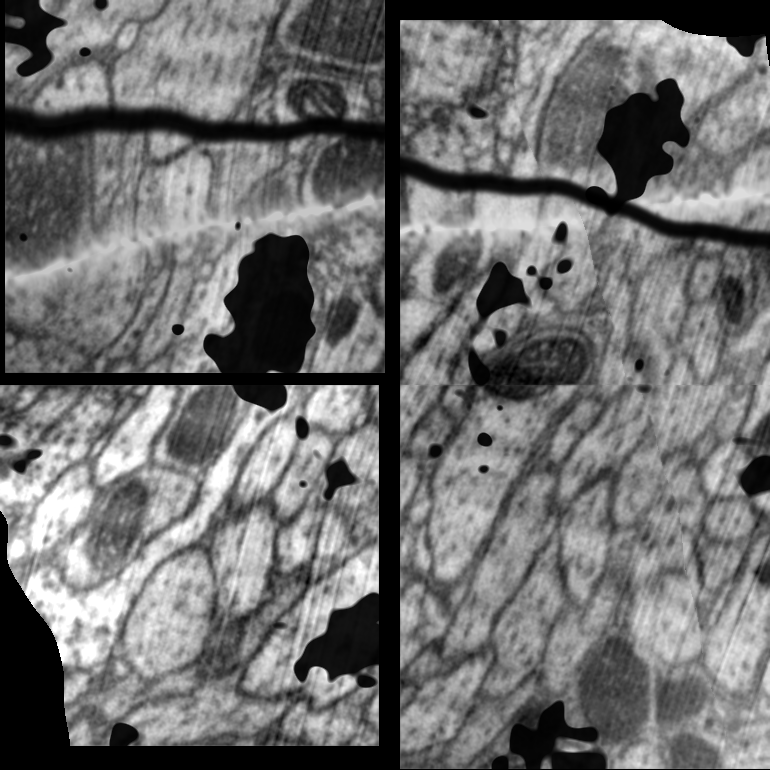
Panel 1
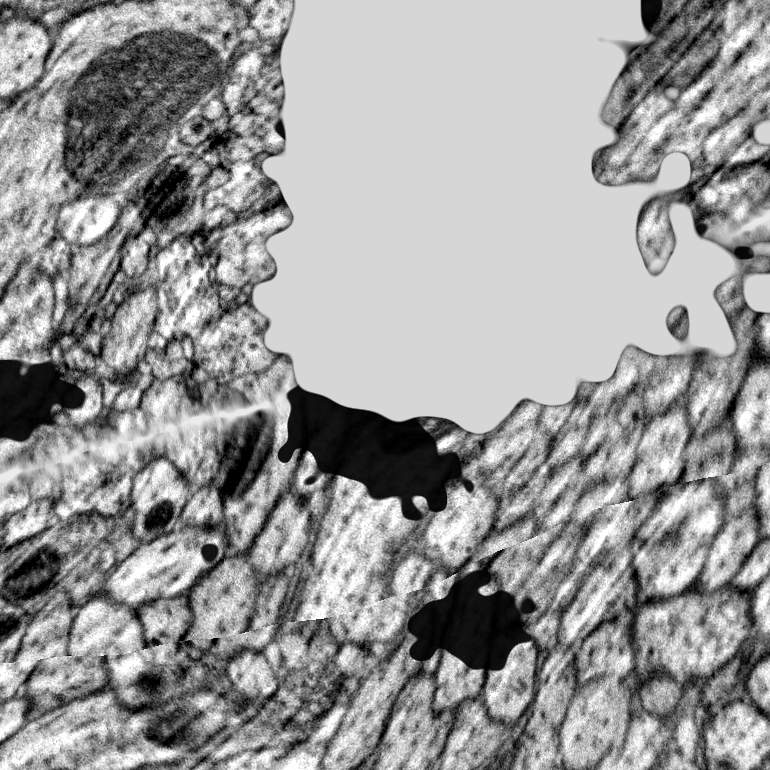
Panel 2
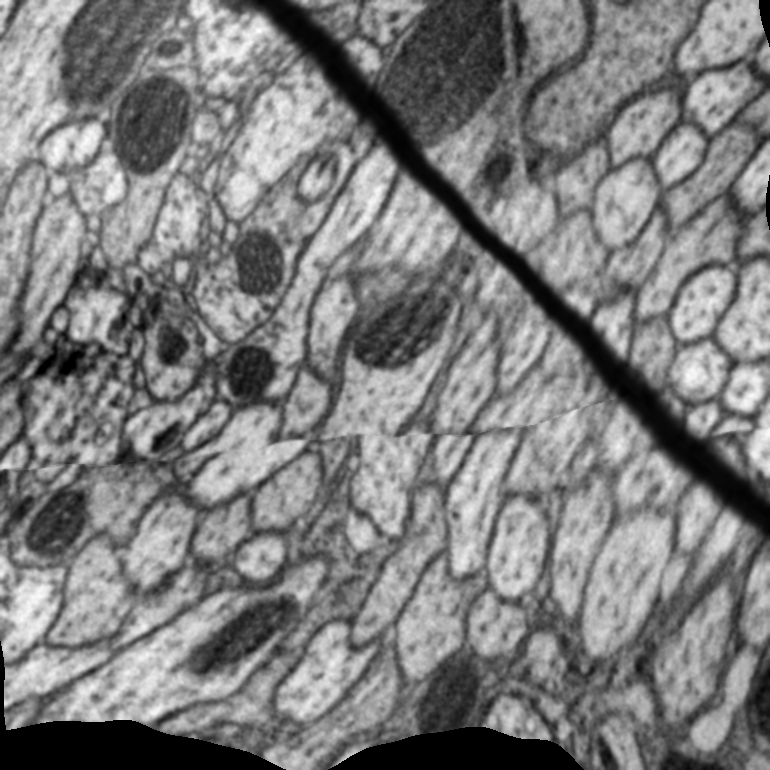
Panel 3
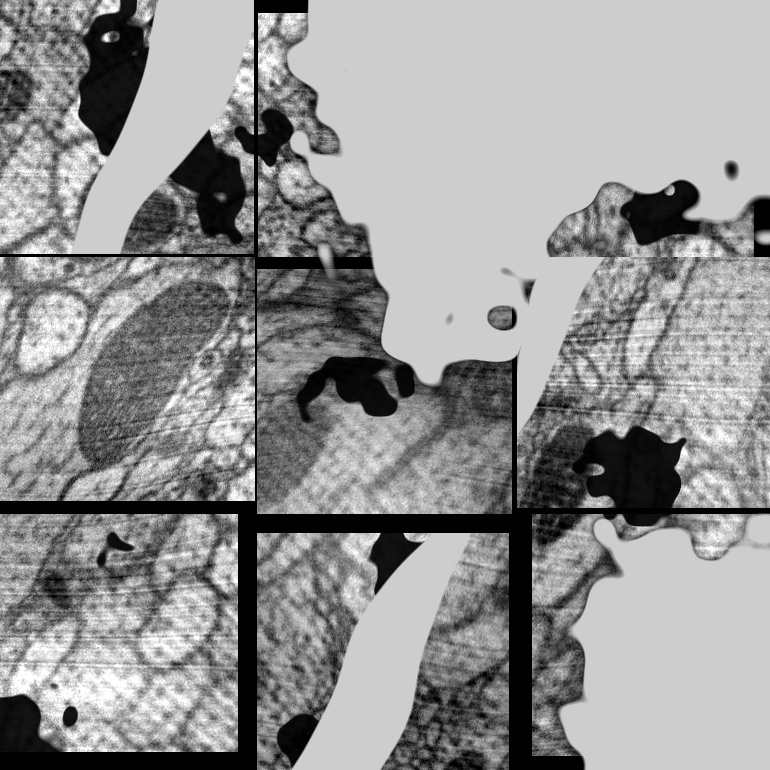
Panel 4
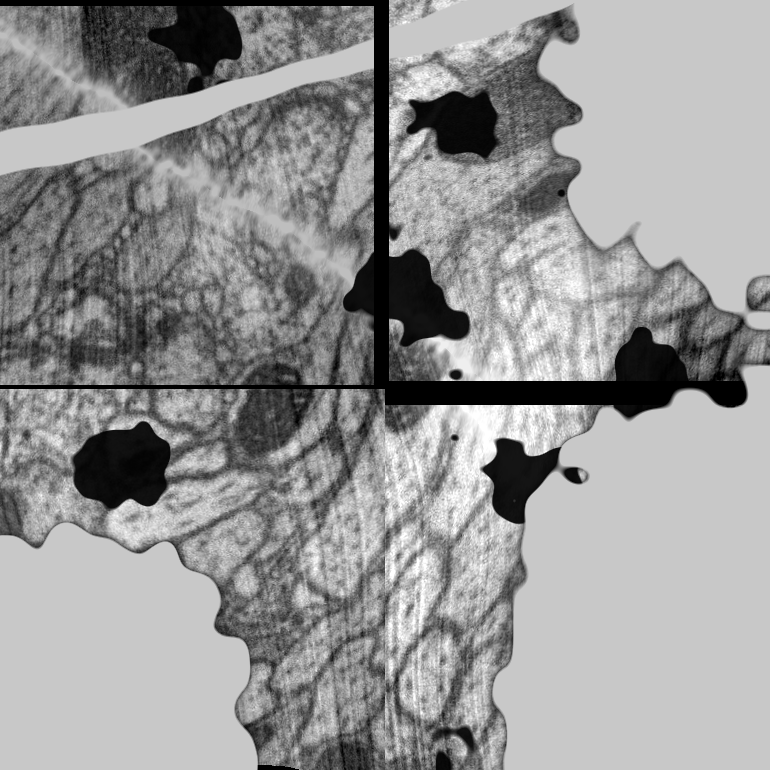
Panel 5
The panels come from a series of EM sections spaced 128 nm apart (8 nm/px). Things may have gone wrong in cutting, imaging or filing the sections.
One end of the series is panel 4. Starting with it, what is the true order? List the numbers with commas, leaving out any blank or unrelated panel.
4, 2, 5, 3, 1

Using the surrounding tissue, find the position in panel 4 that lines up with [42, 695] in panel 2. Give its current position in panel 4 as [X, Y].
[9, 218]

